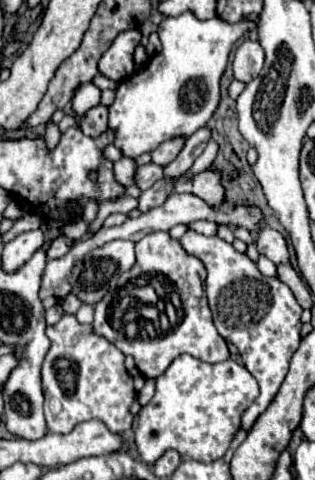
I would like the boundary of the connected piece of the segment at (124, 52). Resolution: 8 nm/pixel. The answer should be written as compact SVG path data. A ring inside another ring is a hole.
M125 30L121 32L111 48L101 56L99 60L99 72L115 82L125 80L127 76L131 76L135 72L135 64L133 64L133 52L139 46L141 40L141 32L139 30Z

